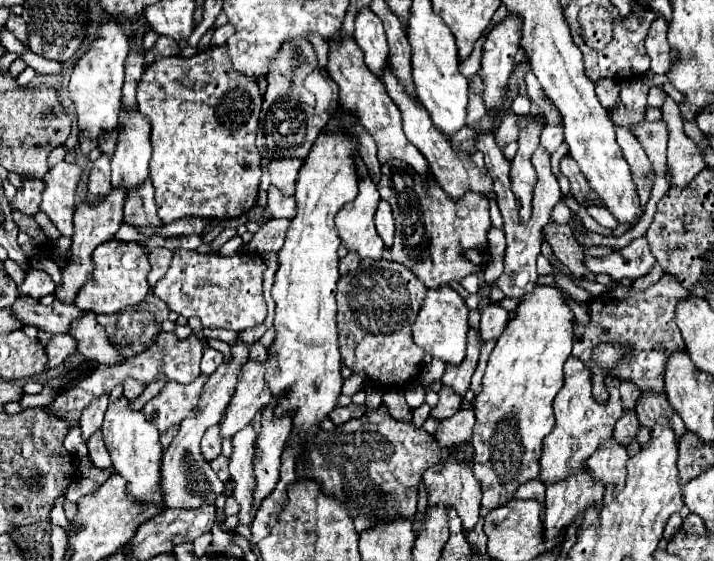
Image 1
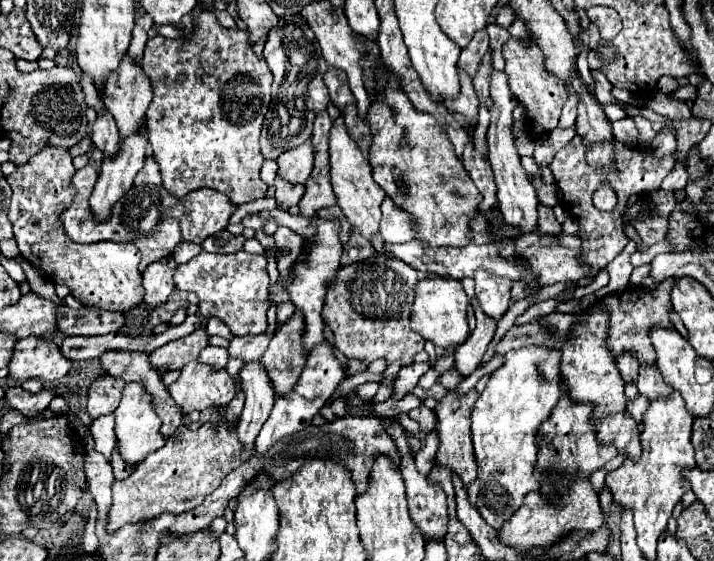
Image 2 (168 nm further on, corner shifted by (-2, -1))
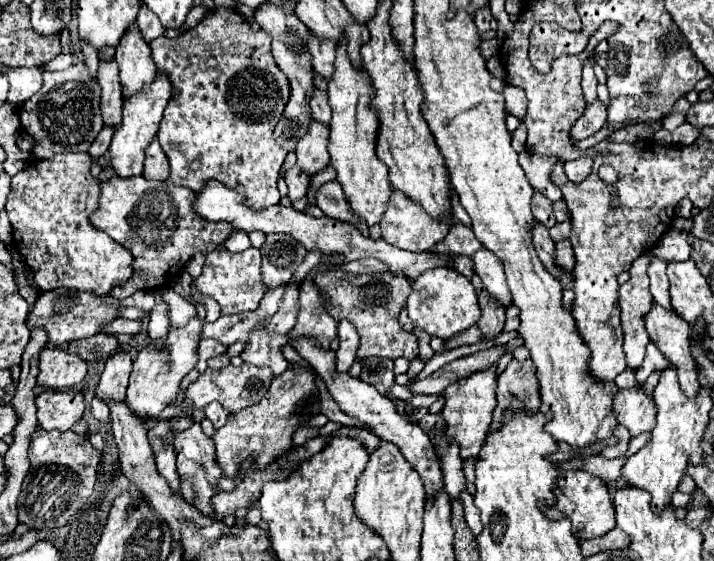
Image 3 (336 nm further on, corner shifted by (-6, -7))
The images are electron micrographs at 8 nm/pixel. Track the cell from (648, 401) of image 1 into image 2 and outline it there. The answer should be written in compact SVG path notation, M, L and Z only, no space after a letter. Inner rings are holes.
M640 366L636 386L640 394L646 394L650 400L672 394L672 388L664 382L664 378L660 378L660 370L656 370L656 366Z

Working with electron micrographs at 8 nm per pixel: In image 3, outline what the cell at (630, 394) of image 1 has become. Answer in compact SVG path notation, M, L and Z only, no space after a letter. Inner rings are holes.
M644 252L630 268L630 280L620 286L620 310L624 328L624 354L632 370L638 370L644 360L646 344L650 342L644 328L644 314L652 308L652 296L648 292L648 266L652 262L652 252Z

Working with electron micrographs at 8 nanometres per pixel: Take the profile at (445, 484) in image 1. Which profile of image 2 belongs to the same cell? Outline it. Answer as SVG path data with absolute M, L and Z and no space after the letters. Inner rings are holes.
M472 388L468 394L458 396L456 390L448 390L446 396L438 402L436 406L436 416L438 416L438 452L436 452L436 462L448 466L452 472L456 472L460 476L460 480L464 482L464 486L468 486L470 482L476 480L478 472L476 472L476 458L472 454L472 436L470 436L470 412L472 406L476 402L480 394L476 392L476 388Z

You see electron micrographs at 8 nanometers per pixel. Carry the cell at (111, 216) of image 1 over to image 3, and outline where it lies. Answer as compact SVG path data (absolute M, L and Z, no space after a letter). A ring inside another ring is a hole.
M156 74L156 80L152 84L148 84L148 88L144 88L144 92L140 92L140 96L134 96L132 100L124 102L124 124L120 126L120 132L114 132L114 138L112 138L112 144L110 144L110 150L108 150L112 168L118 176L132 178L132 176L142 174L144 152L158 132L162 112L164 112L168 100L170 100L170 92L172 92L170 80L164 74Z

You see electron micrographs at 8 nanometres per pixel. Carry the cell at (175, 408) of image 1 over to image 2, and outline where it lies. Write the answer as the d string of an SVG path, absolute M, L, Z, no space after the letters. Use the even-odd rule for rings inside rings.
M192 360L182 368L180 378L168 386L168 392L176 406L182 408L182 414L190 414L192 410L228 404L236 394L236 386L236 378L226 370L214 370L208 364L204 366L198 360Z

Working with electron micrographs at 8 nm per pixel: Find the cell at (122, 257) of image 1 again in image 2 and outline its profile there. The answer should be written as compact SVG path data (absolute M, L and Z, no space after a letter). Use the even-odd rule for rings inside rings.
M44 148L24 166L16 166L16 172L8 176L8 184L12 186L8 218L14 224L14 238L20 254L32 266L40 268L54 284L66 284L72 296L84 306L126 312L142 304L144 296L142 274L138 272L140 250L132 244L116 242L76 244L66 236L60 222L60 210L72 204L76 196L76 188L72 186L74 172L76 168L70 152L60 148Z

